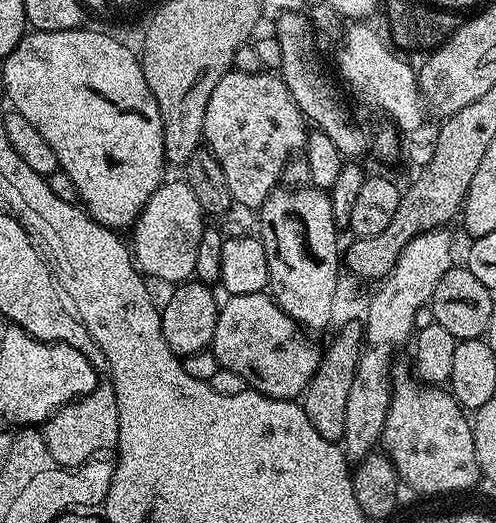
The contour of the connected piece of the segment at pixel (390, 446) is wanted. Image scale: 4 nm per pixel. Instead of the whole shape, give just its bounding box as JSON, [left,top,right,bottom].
[382,371,478,492]

